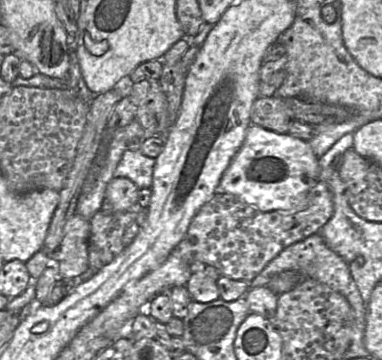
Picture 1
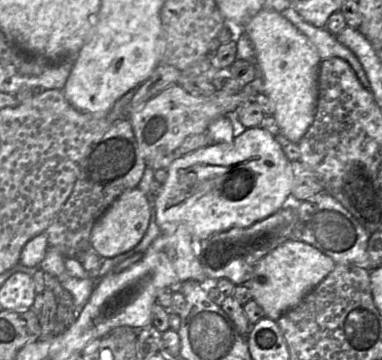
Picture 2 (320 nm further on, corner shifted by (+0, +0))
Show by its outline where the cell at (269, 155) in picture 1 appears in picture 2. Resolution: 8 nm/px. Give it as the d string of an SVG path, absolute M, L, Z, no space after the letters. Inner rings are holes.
M261 127L239 128L234 141L231 143L212 144L207 147L199 148L189 154L180 156L169 165L167 168L167 173L168 177L162 185L160 194L156 198L156 223L158 224L161 233L165 235L171 235L180 225L186 225L191 231L196 242L206 239L213 234L224 232L232 228L250 227L256 222L264 220L275 214L284 206L286 201L289 202L293 198L291 162L286 157L282 147L277 142L275 137Z

